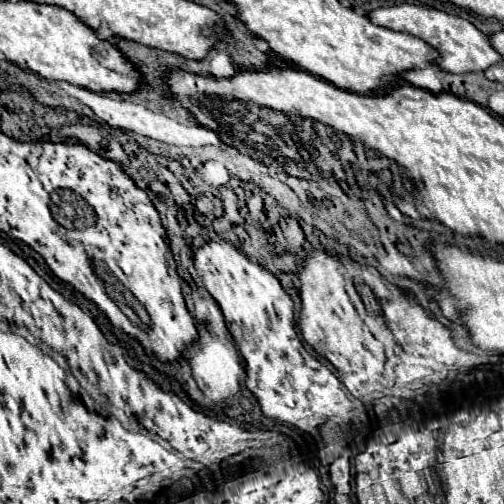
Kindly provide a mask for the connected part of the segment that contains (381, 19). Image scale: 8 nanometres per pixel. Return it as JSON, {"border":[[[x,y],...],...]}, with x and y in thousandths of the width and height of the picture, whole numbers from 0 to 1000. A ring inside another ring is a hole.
{"border":[[[792,8],[792,12],[772,12],[772,16],[748,16],[736,24],[736,44],[760,56],[776,56],[784,63],[808,63],[819,67],[859,95],[875,103],[875,119],[867,123],[879,139],[899,143],[899,147],[919,147],[919,143],[946,143],[946,139],[966,139],[970,131],[986,127],[998,119],[998,111],[978,95],[974,79],[966,67],[958,67],[950,56],[942,56],[931,40],[903,32],[903,28],[883,28],[863,16],[835,16],[819,8]]]}

